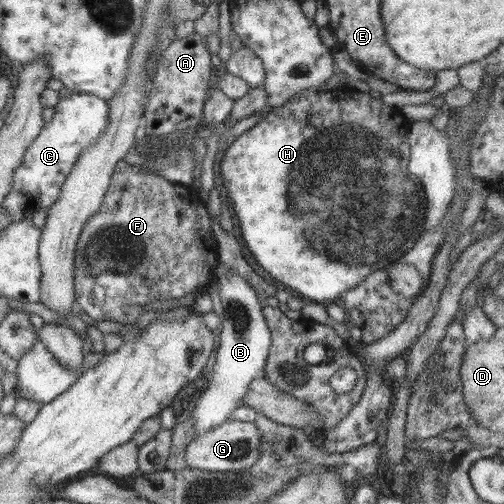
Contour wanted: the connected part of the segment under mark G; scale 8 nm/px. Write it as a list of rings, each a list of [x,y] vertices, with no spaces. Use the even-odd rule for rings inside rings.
[[[229,419],[205,434],[193,438],[185,448],[184,462],[188,468],[208,472],[240,472],[250,468],[259,459],[261,436],[253,422]]]

